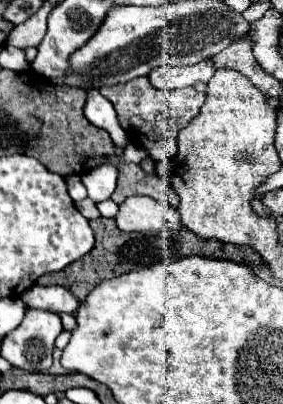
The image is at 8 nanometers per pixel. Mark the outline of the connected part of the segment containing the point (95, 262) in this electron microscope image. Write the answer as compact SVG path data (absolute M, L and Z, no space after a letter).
M97 217L91 219L91 229L95 233L95 247L79 261L71 263L71 267L65 267L59 273L49 273L49 275L41 275L37 279L39 285L63 285L69 287L79 301L83 301L91 289L103 281L103 279L113 279L117 275L123 275L127 271L151 265L151 263L159 263L159 261L175 261L187 255L203 255L203 257L213 257L213 259L227 259L227 261L235 261L235 263L245 263L251 267L263 265L261 255L247 245L231 245L231 243L221 243L215 239L201 239L197 237L193 231L187 231L185 227L181 227L179 231L161 231L161 233L125 233L119 231L115 227L113 219L107 217Z

